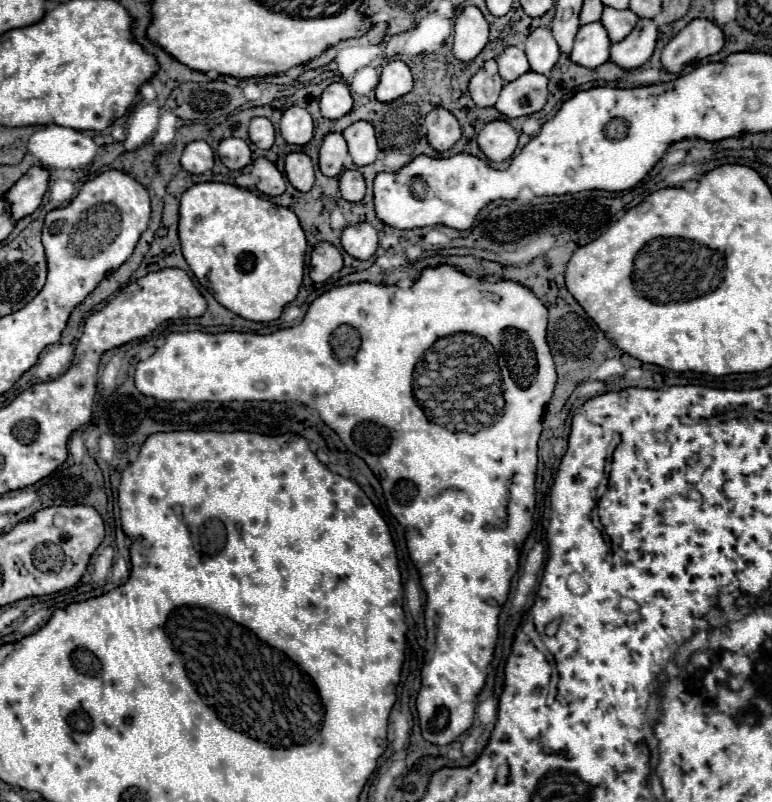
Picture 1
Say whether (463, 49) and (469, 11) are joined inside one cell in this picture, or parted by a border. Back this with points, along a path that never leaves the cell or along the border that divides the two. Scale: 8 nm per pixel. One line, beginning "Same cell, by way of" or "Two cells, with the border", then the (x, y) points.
Same cell, by way of (477, 25)

